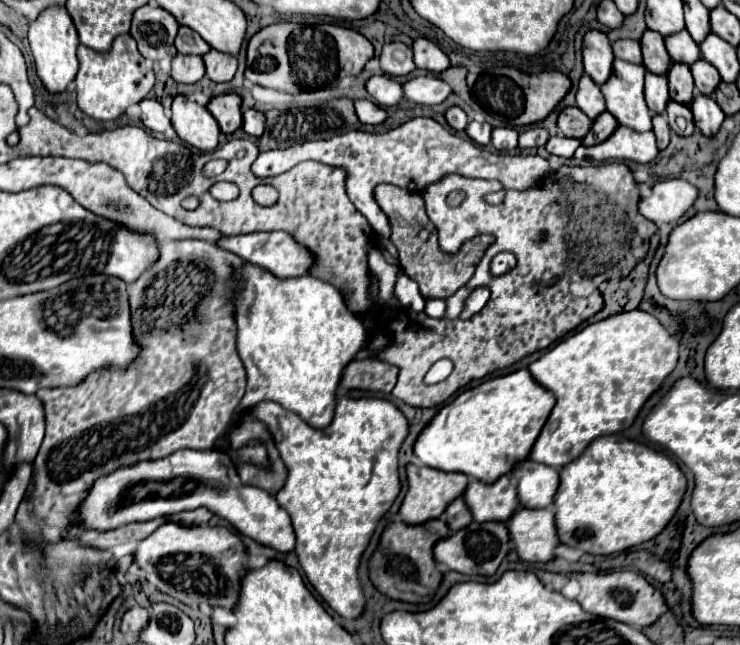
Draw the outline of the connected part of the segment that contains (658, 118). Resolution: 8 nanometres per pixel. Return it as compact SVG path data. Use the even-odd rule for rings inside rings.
M661 113L661 115L653 115L653 133L657 137L657 147L659 149L665 149L669 145L669 135L671 135L671 129L667 125L667 117Z

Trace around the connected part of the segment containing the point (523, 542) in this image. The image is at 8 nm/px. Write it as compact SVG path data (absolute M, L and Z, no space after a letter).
M519 507L507 521L509 537L515 543L517 555L523 561L549 561L555 557L553 549L559 543L555 533L555 519L551 509Z

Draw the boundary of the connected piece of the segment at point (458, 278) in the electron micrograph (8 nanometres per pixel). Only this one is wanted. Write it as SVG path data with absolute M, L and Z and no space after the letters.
M379 185L375 189L375 199L379 207L389 215L391 221L391 243L399 251L399 263L407 277L419 283L423 297L449 297L459 287L463 287L475 273L477 263L487 251L487 235L473 237L461 245L457 253L443 253L439 249L439 237L437 229L431 223L431 219L425 213L425 203L419 193L411 193L407 189L395 187L395 185Z

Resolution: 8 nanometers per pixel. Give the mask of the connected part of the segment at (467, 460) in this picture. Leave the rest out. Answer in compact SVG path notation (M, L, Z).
M527 369L493 377L463 391L447 403L423 427L413 451L427 467L459 471L473 479L493 483L501 475L509 473L517 461L529 455L553 405L553 393L539 387Z

